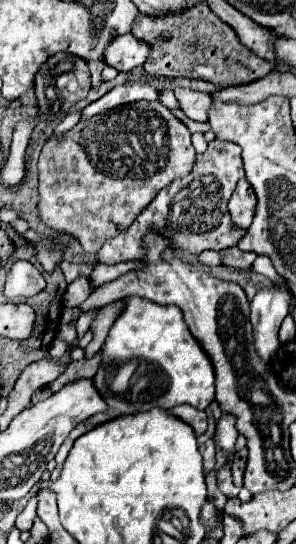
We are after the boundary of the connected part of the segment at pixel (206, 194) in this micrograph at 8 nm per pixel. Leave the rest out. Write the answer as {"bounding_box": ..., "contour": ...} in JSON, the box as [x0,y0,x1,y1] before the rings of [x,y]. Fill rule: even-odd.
{"bounding_box":[97,138,245,264],"contour":[[[215,138],[213,142],[209,142],[209,148],[197,156],[191,174],[175,180],[165,190],[161,190],[153,204],[149,204],[149,208],[141,212],[141,216],[131,224],[127,232],[103,244],[103,248],[97,252],[99,262],[119,264],[145,256],[145,236],[149,232],[163,236],[169,242],[169,248],[173,248],[173,252],[183,252],[187,256],[195,256],[203,250],[223,250],[235,246],[245,232],[231,224],[227,202],[233,194],[235,184],[243,176],[245,170],[241,148],[233,142],[221,142]]]}

